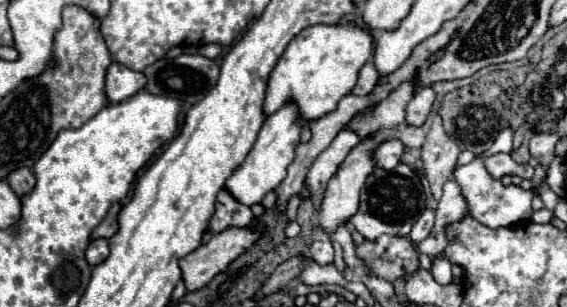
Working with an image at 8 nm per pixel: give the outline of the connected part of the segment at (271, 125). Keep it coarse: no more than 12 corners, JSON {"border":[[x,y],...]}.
{"border":[[294,104],[268,116],[224,188],[260,204],[286,178],[302,122]]}

